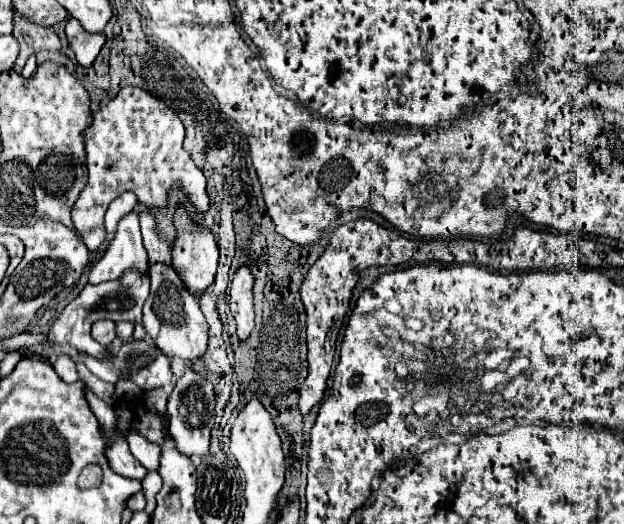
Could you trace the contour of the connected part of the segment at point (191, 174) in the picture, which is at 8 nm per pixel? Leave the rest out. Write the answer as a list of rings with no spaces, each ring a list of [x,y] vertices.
[[[128,85],[107,105],[91,111],[91,117],[91,125],[83,131],[89,181],[71,209],[73,225],[89,251],[99,251],[105,243],[105,211],[125,191],[133,191],[139,203],[149,209],[165,209],[171,193],[181,189],[197,219],[203,221],[203,215],[209,211],[205,177],[181,147],[185,137],[181,119],[161,99],[138,86]]]

